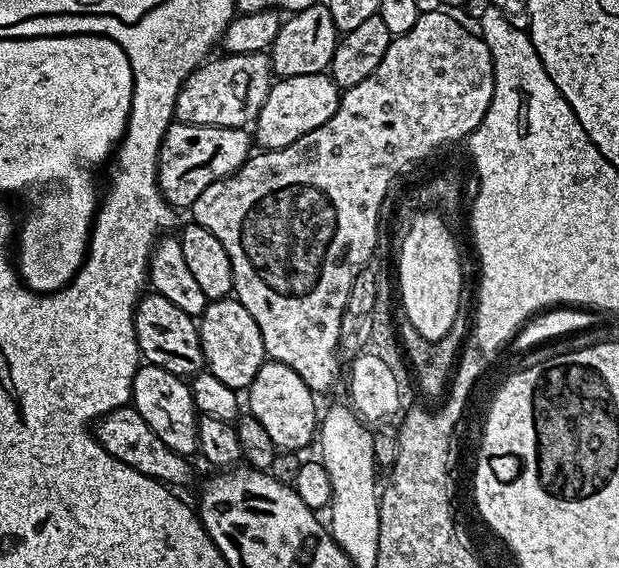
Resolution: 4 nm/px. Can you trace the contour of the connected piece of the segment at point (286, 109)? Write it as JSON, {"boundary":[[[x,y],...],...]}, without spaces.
{"boundary":[[[326,72],[320,74],[296,74],[296,78],[278,78],[271,83],[268,98],[256,121],[256,144],[259,149],[269,150],[292,146],[296,138],[304,138],[316,126],[324,126],[332,114],[336,114],[340,89]]]}

